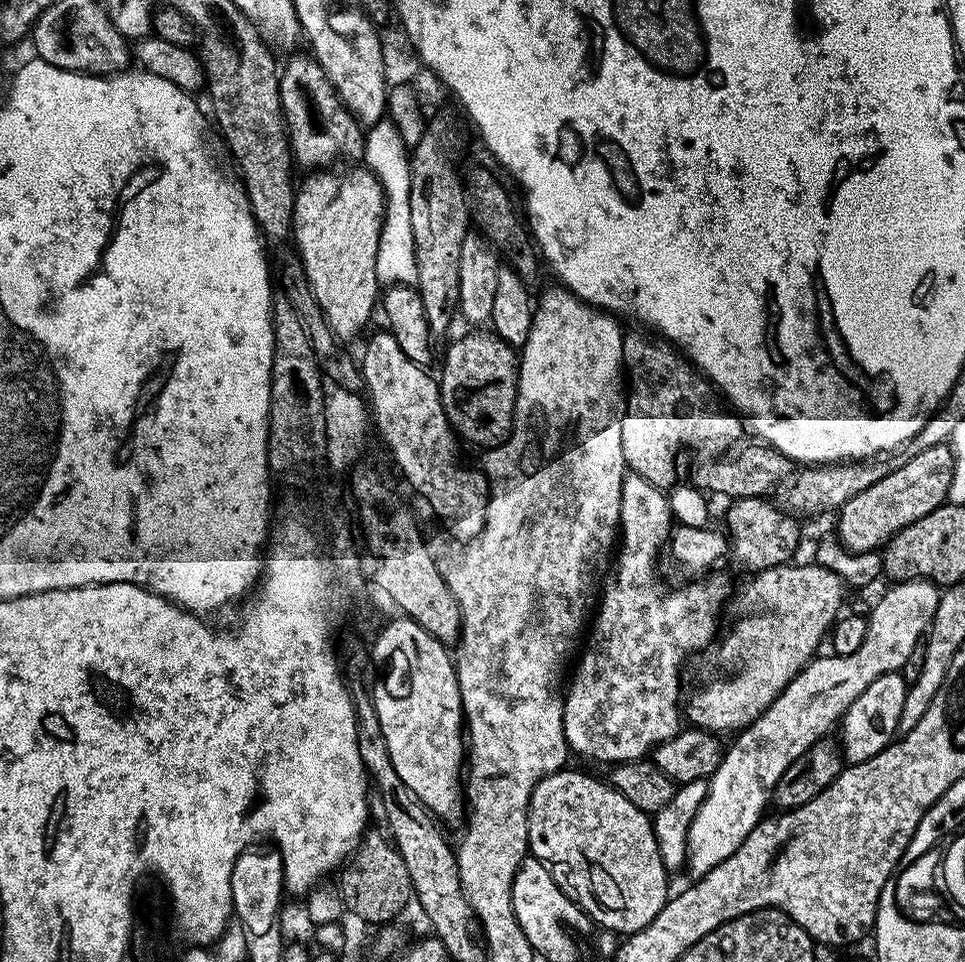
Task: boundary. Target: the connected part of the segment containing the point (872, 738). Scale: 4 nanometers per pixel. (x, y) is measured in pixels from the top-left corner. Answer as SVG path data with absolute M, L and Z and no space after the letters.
M887 672L874 678L874 682L870 682L870 686L866 686L866 690L858 694L858 698L854 698L838 724L838 744L842 749L843 759L848 764L861 764L863 760L874 758L893 743L902 718L902 706L906 703L908 685L900 672Z

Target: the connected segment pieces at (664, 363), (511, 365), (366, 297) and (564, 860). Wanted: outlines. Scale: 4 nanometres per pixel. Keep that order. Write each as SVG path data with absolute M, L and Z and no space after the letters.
M629 331L624 337L626 411L622 422L622 454L625 465L635 475L646 478L655 488L668 490L677 483L676 455L683 448L697 448L700 452L724 454L741 443L740 435L746 432L746 428L739 415L720 409L721 401L713 385L673 345L647 331L636 331L640 332Z
M472 330L469 336L454 341L444 356L444 369L438 372L438 383L442 406L455 435L459 439L461 436L462 439L469 440L472 444L481 444L481 449L484 450L503 444L512 430L512 417L516 414L516 387L519 377L517 349L510 347L495 332Z
M356 166L352 173L335 188L332 180L323 171L316 170L304 181L299 181L296 188L296 205L292 211L291 239L296 239L296 248L300 251L298 263L304 268L308 285L330 330L341 342L352 340L368 324L372 316L372 307L378 304L378 246L380 245L380 230L386 223L386 188L380 185L380 180L372 172Z
M561 770L552 772L548 776L542 777L538 782L538 786L532 792L532 797L528 803L528 850L536 859L541 860L543 864L549 865L553 873L558 874L558 880L564 885L565 892L572 896L581 909L587 914L591 923L596 923L603 931L608 931L616 936L632 935L642 930L646 926L650 926L650 922L654 922L654 918L658 918L658 914L662 910L664 903L670 898L668 892L668 876L669 869L664 867L662 862L662 854L658 850L658 842L656 835L652 829L652 820L649 813L638 810L638 806L634 806L634 802L630 802L617 792L611 784L603 779L595 780L592 776L587 776L584 772L568 772L569 770Z

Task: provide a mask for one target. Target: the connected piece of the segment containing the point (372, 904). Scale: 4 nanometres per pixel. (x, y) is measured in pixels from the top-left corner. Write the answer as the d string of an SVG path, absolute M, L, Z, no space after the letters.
M365 831L360 847L352 853L346 867L339 873L341 876L340 880L338 879L338 887L343 907L347 911L360 916L369 925L384 926L398 918L404 906L408 904L408 900L414 895L410 870L406 870L406 862L402 862L402 854L398 854L396 845L383 831L382 833L372 831Z

